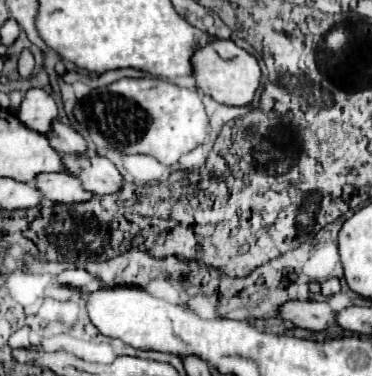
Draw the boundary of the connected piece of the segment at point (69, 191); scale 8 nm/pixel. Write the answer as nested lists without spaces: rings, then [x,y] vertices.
[[[40,173],[34,177],[36,189],[56,203],[80,203],[92,197],[90,191],[82,191],[78,179],[66,173]]]

